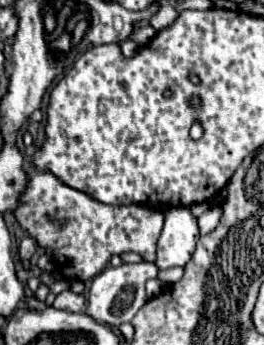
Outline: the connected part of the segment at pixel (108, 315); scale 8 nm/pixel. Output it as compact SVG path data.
M140 262L140 264L122 264L118 268L104 268L102 274L98 274L92 280L90 292L88 292L88 304L86 304L86 316L94 318L98 324L108 324L108 326L120 326L122 322L130 322L138 308L146 304L148 296L144 292L144 282L150 278L156 278L158 268L156 264L150 262Z

